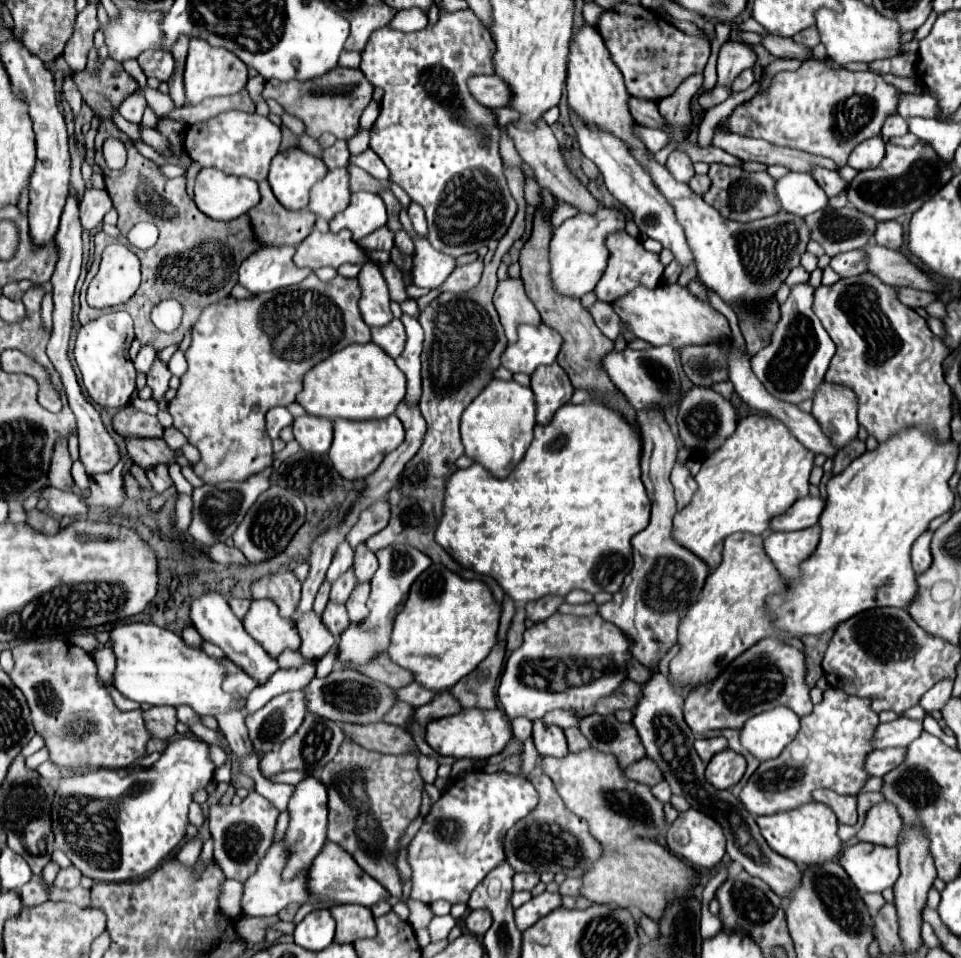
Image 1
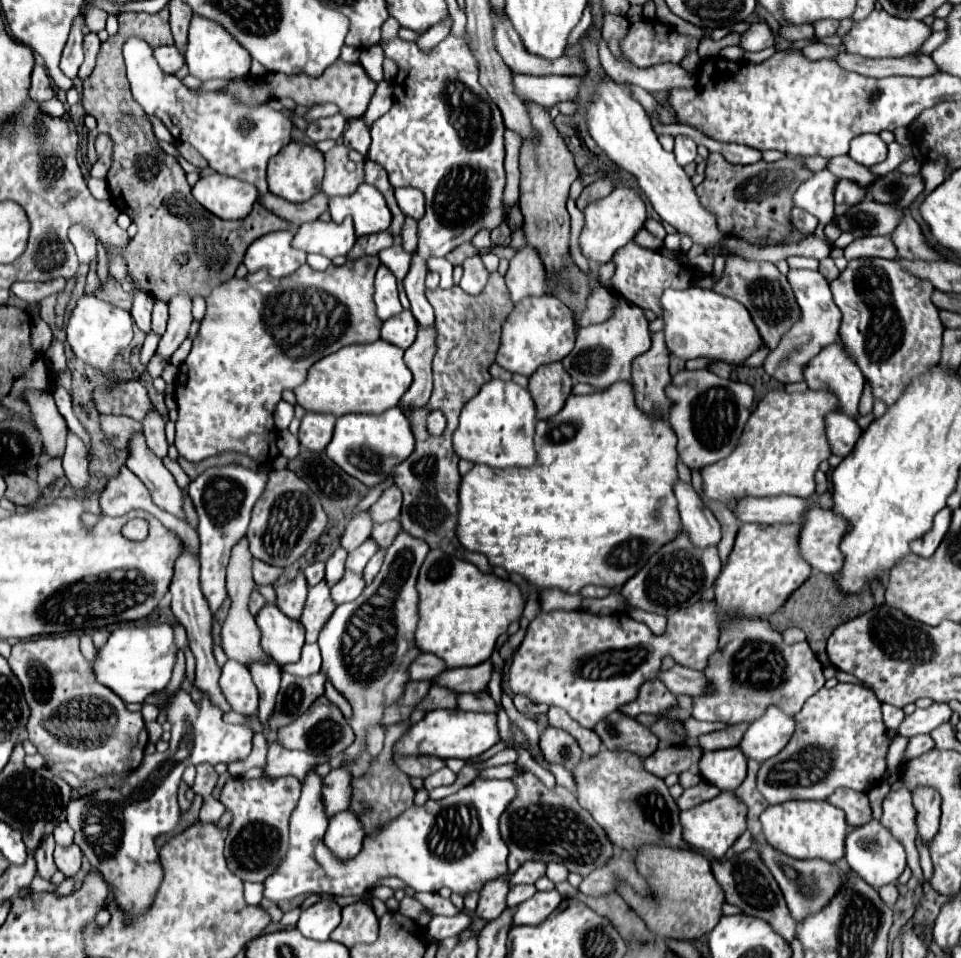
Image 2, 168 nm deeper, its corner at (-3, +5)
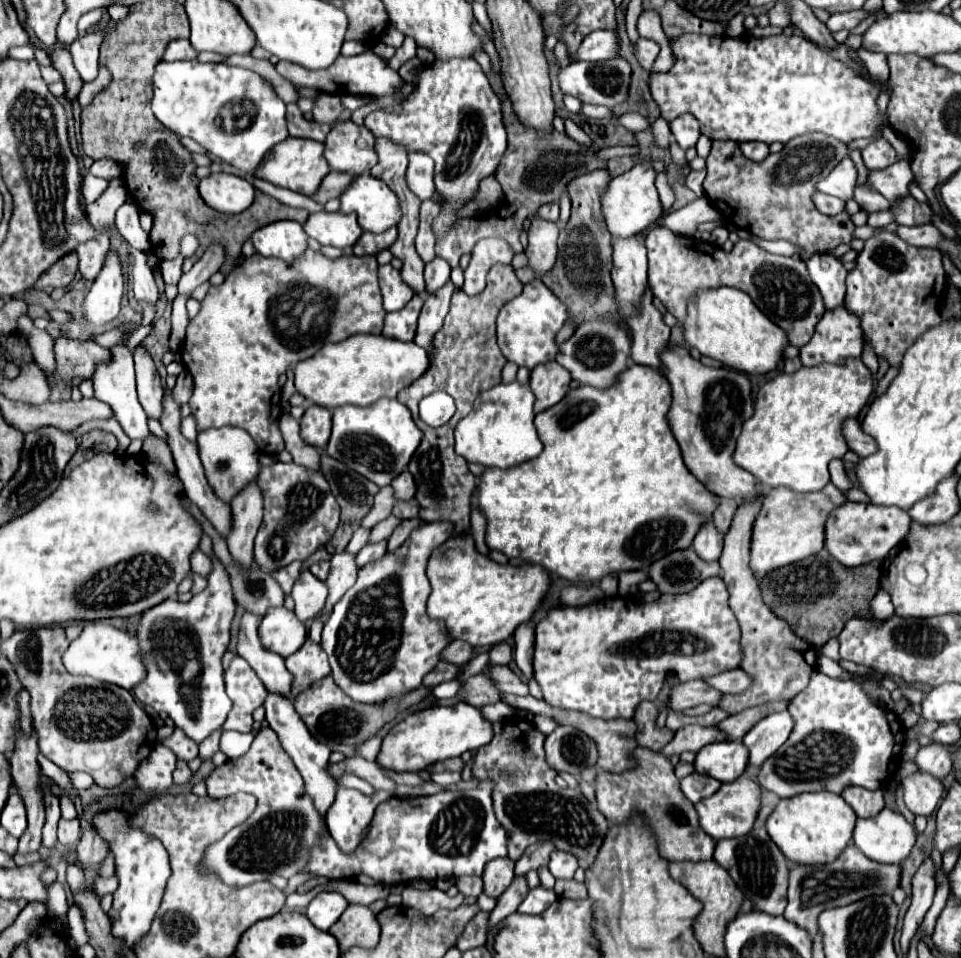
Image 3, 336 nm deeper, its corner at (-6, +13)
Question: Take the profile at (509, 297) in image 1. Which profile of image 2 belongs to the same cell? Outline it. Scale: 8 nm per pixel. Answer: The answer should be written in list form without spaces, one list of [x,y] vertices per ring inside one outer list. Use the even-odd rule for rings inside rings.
[[[526,245],[514,255],[506,273],[506,285],[514,303],[528,295],[546,293],[546,269],[542,267],[542,259],[534,247]]]

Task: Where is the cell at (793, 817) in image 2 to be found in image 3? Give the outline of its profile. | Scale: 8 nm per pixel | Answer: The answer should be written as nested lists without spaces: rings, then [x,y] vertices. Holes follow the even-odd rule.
[[[828,791],[801,793],[789,799],[781,799],[767,819],[767,833],[781,853],[795,863],[831,863],[847,847],[853,827],[855,811],[845,803],[841,795]]]

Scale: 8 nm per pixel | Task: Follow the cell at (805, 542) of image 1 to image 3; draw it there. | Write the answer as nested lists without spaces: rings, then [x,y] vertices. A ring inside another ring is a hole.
[[[843,503],[833,509],[825,523],[825,549],[845,567],[857,567],[883,559],[909,531],[911,519],[897,507],[873,507],[871,503]]]

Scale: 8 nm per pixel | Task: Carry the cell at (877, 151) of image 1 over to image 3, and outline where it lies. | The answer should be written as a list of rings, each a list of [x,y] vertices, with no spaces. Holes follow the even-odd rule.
[[[879,137],[871,141],[865,149],[861,149],[861,157],[867,169],[885,169],[889,167],[889,163],[897,161],[897,153],[885,137]]]

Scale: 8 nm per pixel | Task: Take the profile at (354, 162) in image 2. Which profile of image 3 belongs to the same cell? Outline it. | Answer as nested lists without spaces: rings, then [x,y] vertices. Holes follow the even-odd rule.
[[[337,121],[325,141],[325,159],[331,171],[357,177],[377,163],[373,145],[375,139],[365,127],[353,121]]]

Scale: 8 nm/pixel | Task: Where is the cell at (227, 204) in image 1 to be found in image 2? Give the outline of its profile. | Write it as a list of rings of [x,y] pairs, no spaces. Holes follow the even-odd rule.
[[[220,173],[200,177],[192,187],[192,195],[202,207],[222,219],[244,219],[256,203],[256,189],[250,183]]]

